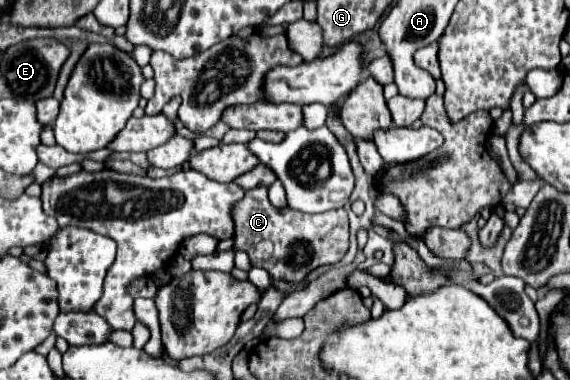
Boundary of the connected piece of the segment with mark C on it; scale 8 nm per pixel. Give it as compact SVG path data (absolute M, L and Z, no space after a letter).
M256 186L246 190L244 198L234 204L234 250L242 250L250 256L252 266L264 268L274 280L302 282L312 270L324 264L336 264L344 258L348 250L348 214L344 208L322 212L322 214L302 214L290 208L274 208L268 200L268 188Z

